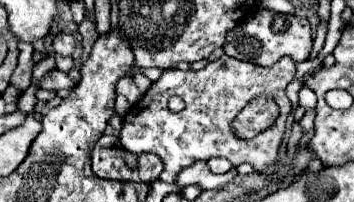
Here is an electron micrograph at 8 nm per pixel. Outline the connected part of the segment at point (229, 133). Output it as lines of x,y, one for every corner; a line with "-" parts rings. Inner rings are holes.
227,55
211,61
201,71
167,69
123,117
123,127
119,133
121,145
133,153
147,151
159,155
163,161
161,181
165,183
177,183
177,175
185,167
197,161
209,161
211,157
225,157
233,167
249,163
259,173
269,173
273,161
277,159
279,143
285,133
285,121
291,113
291,103
285,95
285,87
289,81
293,81
293,75
295,63
291,59
279,59
271,67
257,67
-
173,95
185,101
185,109
181,113
171,113
167,107
169,97
-
257,95
271,95
275,99
279,107
275,127
265,129
253,139
239,139
231,123
245,107
245,103

